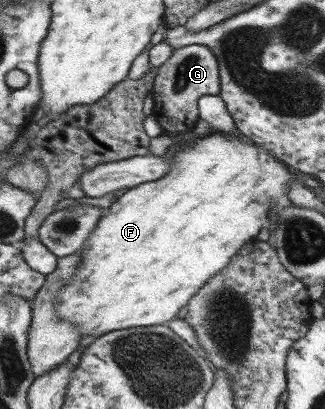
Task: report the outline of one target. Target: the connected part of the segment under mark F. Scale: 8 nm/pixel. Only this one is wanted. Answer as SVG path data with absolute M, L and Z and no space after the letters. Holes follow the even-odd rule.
M214 132L214 134L211 134L204 138L200 138L197 135L194 135L193 133L187 134L186 137L188 139L193 138L195 142L190 143L189 146L187 146L182 151L176 152L176 155L175 155L176 159L174 159L174 167L172 167L170 171L168 171L165 177L162 177L160 180L157 180L157 181L146 182L140 185L136 185L135 188L127 190L126 193L124 193L121 197L118 197L116 199L116 202L114 202L108 208L108 210L106 210L105 216L100 218L99 224L96 225L94 230L92 230L92 235L88 236L87 243L84 244L84 247L80 251L82 253L82 259L80 259L80 265L78 265L78 269L76 269L76 273L72 275L72 281L64 285L64 288L60 288L60 292L56 294L55 313L59 315L62 321L70 321L70 323L74 323L74 325L76 325L76 327L80 329L80 335L84 335L84 337L86 337L86 335L95 335L96 337L100 337L104 335L105 333L116 331L118 329L135 328L135 327L140 327L140 325L142 325L142 327L148 327L150 325L162 325L162 323L166 323L166 321L170 321L170 319L174 319L174 317L176 317L176 311L178 311L178 309L182 309L182 307L184 307L184 305L186 305L186 303L190 301L190 298L192 298L192 295L194 295L194 293L196 293L198 289L204 287L204 284L208 283L208 281L210 281L212 277L216 276L216 272L222 270L224 266L230 264L230 260L234 258L234 255L240 252L240 248L244 247L244 244L250 243L250 239L254 239L254 237L258 235L258 231L260 231L260 229L264 227L264 225L260 223L260 219L262 219L262 217L264 217L264 215L268 213L268 209L270 209L270 207L278 207L280 203L284 203L284 206L293 205L292 201L290 201L290 199L286 197L286 195L288 195L286 191L288 191L288 186L290 186L292 182L297 182L297 180L294 180L295 179L294 175L292 175L292 173L287 169L287 167L284 167L284 165L276 165L276 163L282 163L282 161L276 161L276 159L274 159L274 157L272 157L270 153L264 153L264 149L260 149L260 147L256 147L256 145L254 145L252 141L248 141L248 137L245 137L241 133L237 135L228 135L228 134L222 134L222 133L217 133L217 132ZM252 149L254 149L254 151L256 151L256 149L260 149L260 155L262 155L262 157L260 157L260 159L258 159L258 157L256 157L256 159L252 159L252 157L248 157L248 151L252 151Z

